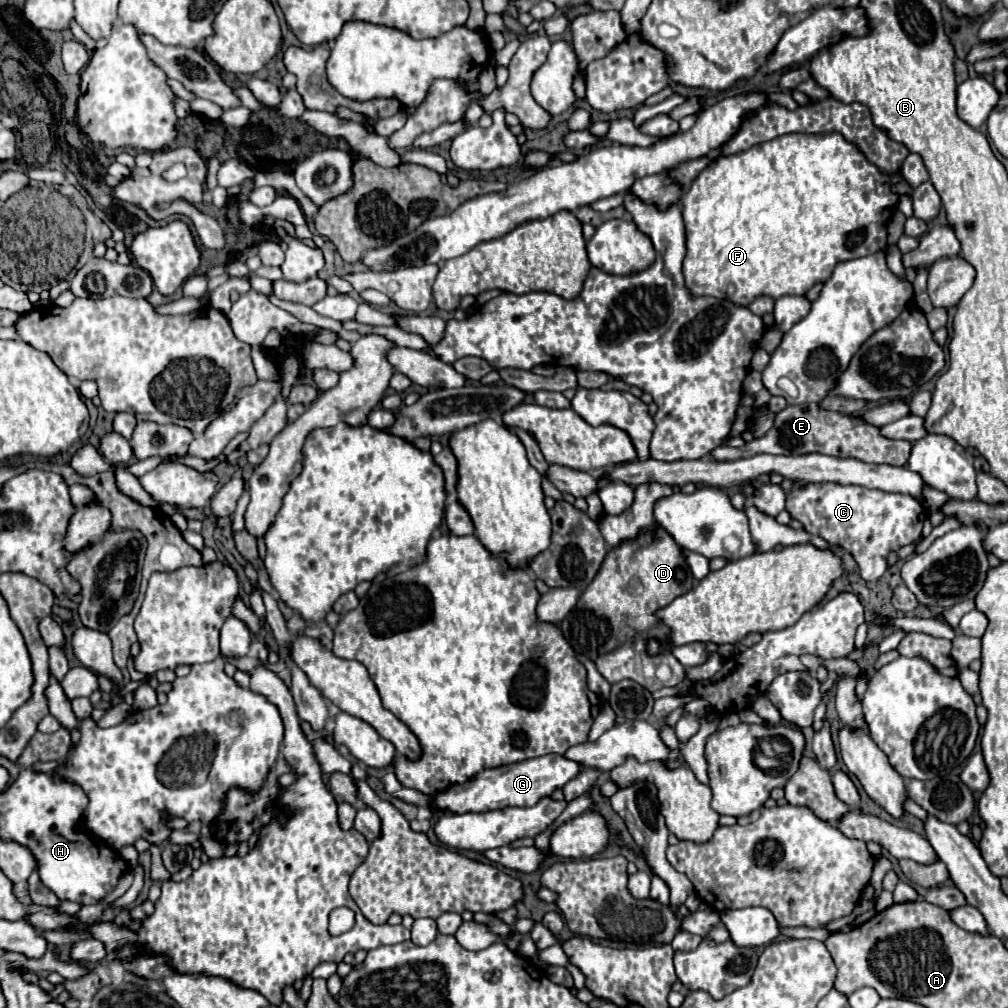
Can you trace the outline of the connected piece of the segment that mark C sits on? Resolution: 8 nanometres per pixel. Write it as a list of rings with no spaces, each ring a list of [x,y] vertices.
[[[794,480],[786,498],[786,510],[792,518],[802,522],[806,532],[854,554],[864,580],[878,580],[884,576],[888,554],[920,538],[922,524],[926,520],[924,504],[912,496],[888,494],[852,484],[844,486],[838,482]]]

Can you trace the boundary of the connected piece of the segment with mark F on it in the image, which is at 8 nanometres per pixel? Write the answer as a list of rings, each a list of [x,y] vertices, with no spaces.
[[[838,132],[784,134],[774,140],[756,144],[738,154],[720,154],[694,178],[690,190],[682,198],[682,216],[684,216],[684,224],[686,224],[686,248],[688,248],[686,258],[684,258],[684,278],[688,282],[688,288],[696,296],[724,298],[724,300],[730,300],[730,302],[736,302],[742,306],[750,304],[752,298],[756,298],[756,296],[770,296],[776,300],[786,294],[796,294],[796,296],[806,294],[814,284],[826,282],[832,276],[832,270],[836,268],[838,262],[868,256],[868,254],[874,254],[876,250],[886,248],[886,224],[898,204],[898,194],[892,190],[892,186],[900,180],[902,180],[900,172],[894,172],[894,174],[882,172],[878,166],[868,162],[868,158],[860,152],[860,148],[856,144],[848,142]]]

